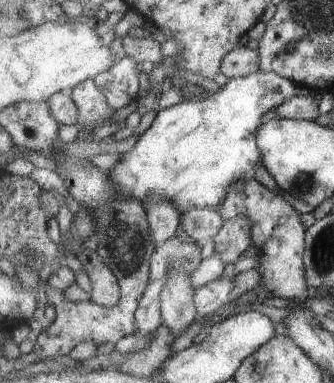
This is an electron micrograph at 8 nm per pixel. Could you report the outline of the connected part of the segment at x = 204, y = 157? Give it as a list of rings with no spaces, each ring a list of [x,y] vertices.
[[[262,69],[248,76],[232,78],[218,94],[184,99],[176,106],[159,110],[152,126],[137,138],[134,148],[121,154],[117,159],[118,164],[105,171],[108,171],[109,177],[125,196],[134,196],[146,210],[150,209],[156,196],[169,198],[182,212],[192,208],[216,208],[222,204],[235,183],[253,179],[259,163],[264,163],[258,142],[258,131],[263,125],[261,117],[269,111],[275,111],[288,99],[309,95],[315,95],[315,91],[304,88],[278,73]]]

